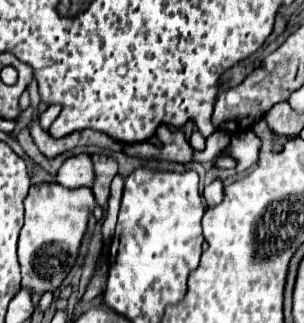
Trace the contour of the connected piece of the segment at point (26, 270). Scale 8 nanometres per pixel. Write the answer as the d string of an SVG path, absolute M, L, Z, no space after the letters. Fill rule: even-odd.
M59 183L31 185L29 195L25 197L25 225L19 235L23 289L31 293L53 293L59 289L79 255L79 245L87 233L89 215L95 205L97 203L89 187L67 189ZM59 221L63 221L63 225L59 225Z

